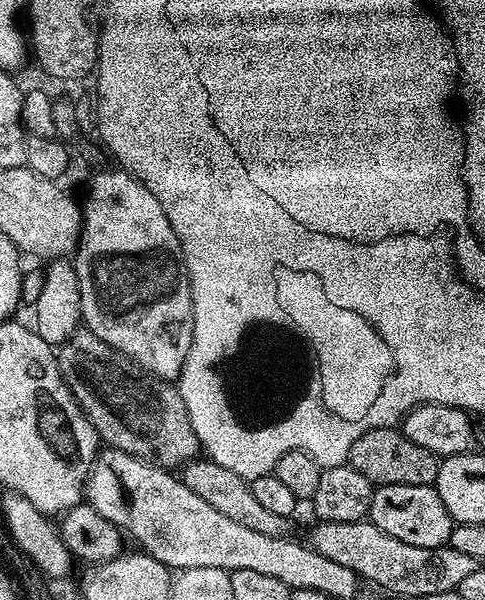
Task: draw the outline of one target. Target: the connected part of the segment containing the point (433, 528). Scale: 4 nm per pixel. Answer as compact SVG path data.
M417 484L375 486L371 496L369 521L377 528L381 528L381 532L393 536L393 540L413 544L416 548L437 548L448 545L451 540L453 523L434 486Z

